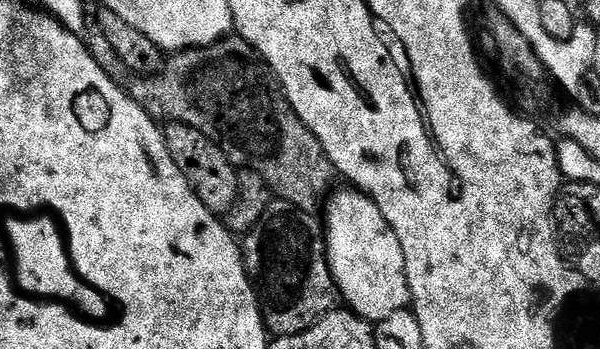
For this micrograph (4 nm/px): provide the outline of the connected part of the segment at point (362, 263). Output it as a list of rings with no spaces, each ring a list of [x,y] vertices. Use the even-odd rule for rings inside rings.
[[[355,189],[347,190],[337,190],[327,200],[322,215],[326,224],[328,264],[339,298],[348,302],[345,303],[347,310],[375,325],[390,317],[390,313],[398,313],[409,306],[408,266],[402,245],[386,217],[382,217],[378,205],[374,205],[369,195]]]

